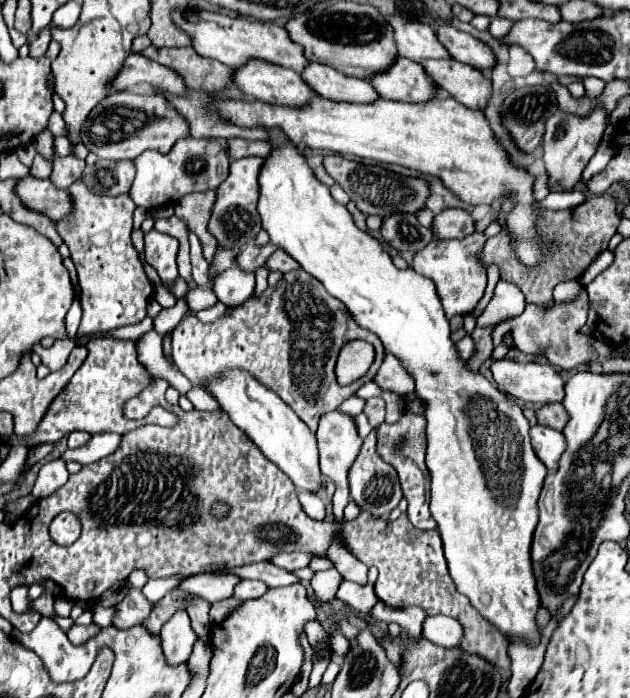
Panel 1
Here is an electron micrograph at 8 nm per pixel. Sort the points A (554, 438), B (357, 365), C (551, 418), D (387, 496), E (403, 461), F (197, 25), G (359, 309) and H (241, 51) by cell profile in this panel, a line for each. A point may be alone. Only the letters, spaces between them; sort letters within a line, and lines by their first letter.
A
B
C
D
E
F H
G

